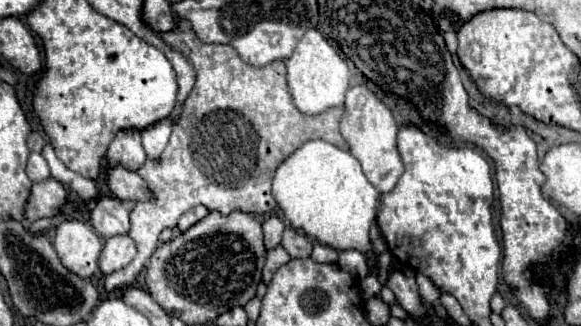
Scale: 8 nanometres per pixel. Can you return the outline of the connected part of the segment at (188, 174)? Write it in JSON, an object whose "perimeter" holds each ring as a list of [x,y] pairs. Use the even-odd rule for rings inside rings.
{"perimeter":[[[186,19],[178,21],[174,31],[162,33],[172,49],[184,53],[196,67],[196,85],[184,101],[182,117],[172,127],[168,147],[158,163],[146,161],[138,173],[148,181],[154,201],[142,201],[132,207],[130,237],[136,243],[136,257],[120,271],[106,275],[104,289],[116,293],[130,285],[144,269],[154,249],[158,247],[158,235],[166,227],[176,227],[182,213],[196,205],[206,205],[210,211],[230,215],[234,209],[242,209],[256,215],[266,215],[276,209],[272,197],[274,171],[306,141],[322,139],[336,147],[348,149],[340,135],[340,119],[344,109],[334,107],[318,117],[300,113],[286,85],[286,65],[282,59],[264,67],[244,63],[230,45],[202,43]]]}

